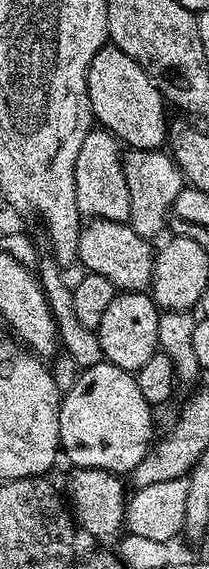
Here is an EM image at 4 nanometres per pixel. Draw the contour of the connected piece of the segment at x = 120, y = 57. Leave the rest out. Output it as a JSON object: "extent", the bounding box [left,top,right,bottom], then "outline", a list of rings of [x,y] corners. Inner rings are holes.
{"extent":[88,44,170,150],"outline":[[[106,44],[94,56],[88,69],[88,95],[93,119],[103,129],[115,134],[125,147],[159,150],[169,141],[170,125],[164,115],[164,95],[147,72],[116,46]]]}

